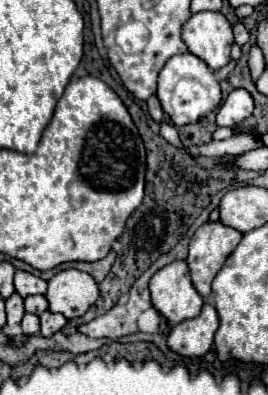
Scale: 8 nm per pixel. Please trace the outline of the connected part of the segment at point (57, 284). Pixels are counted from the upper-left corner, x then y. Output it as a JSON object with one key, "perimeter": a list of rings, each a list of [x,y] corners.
{"perimeter":[[[63,269],[49,281],[45,297],[49,301],[49,311],[75,319],[85,315],[85,311],[97,301],[99,289],[89,273]]]}

